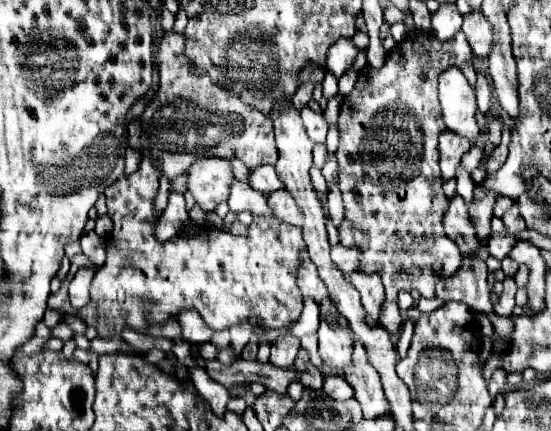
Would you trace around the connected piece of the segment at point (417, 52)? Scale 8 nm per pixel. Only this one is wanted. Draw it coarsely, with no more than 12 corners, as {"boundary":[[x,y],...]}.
{"boundary":[[409,31],[341,103],[341,245],[397,333],[409,275],[463,261],[441,223],[437,77],[461,31]]}

